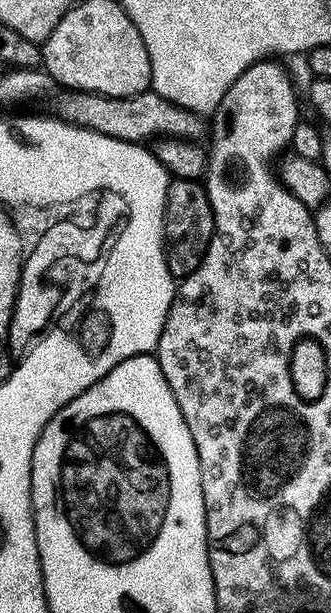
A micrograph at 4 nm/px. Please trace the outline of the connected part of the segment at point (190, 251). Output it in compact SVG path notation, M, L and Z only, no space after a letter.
M170 179L165 192L165 220L163 219L163 247L167 270L174 281L186 280L203 262L207 246L215 230L215 218L211 202L205 193L204 183L196 180Z

